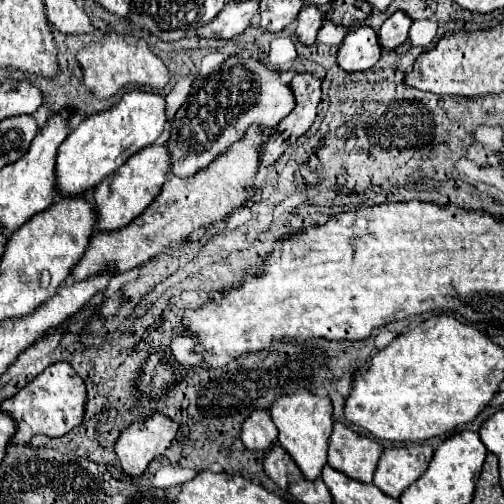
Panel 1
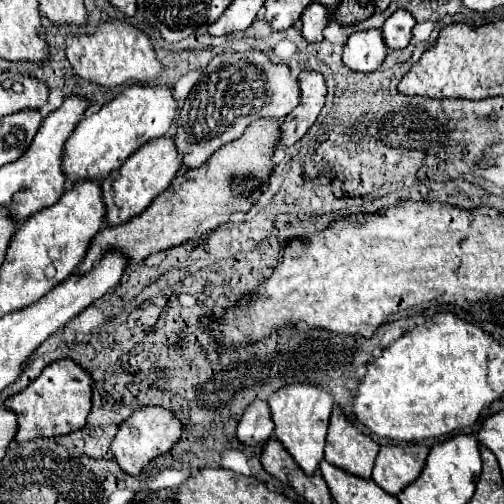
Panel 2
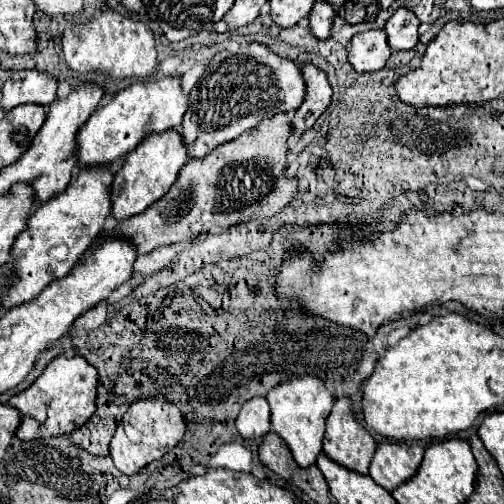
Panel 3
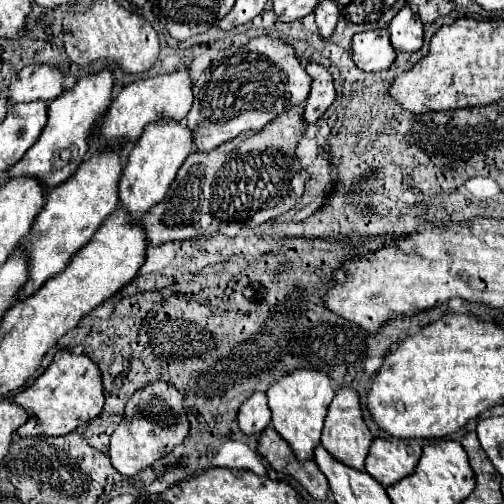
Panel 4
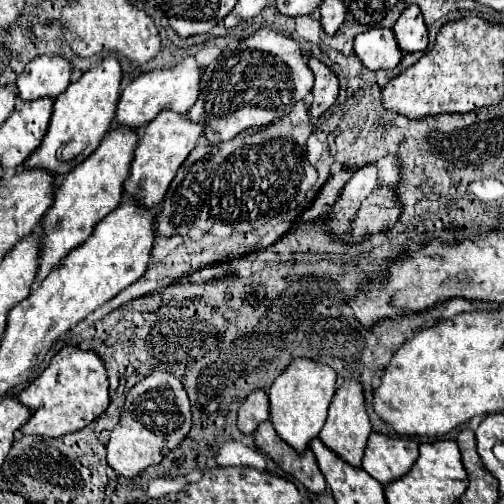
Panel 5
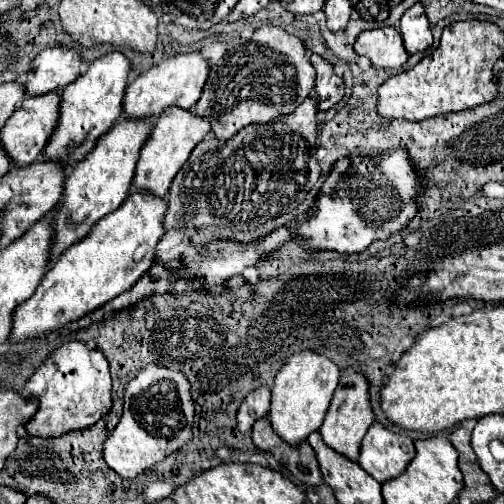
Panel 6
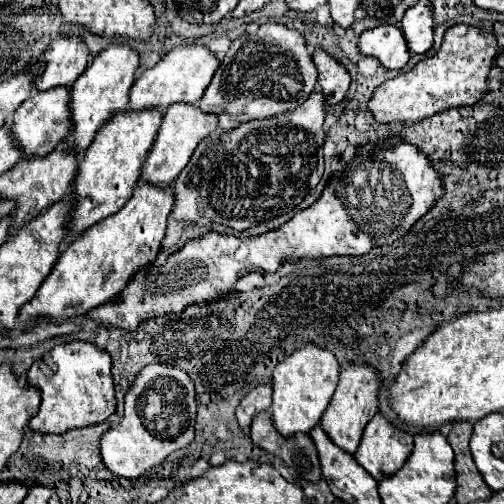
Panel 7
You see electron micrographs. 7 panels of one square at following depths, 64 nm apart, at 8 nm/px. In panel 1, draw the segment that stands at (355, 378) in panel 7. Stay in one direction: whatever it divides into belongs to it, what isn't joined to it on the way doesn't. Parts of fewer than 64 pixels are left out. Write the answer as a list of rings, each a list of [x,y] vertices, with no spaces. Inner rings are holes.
[[[334,420],[334,430],[328,446],[328,464],[346,476],[366,482],[372,482],[374,468],[382,454],[382,446],[354,430],[346,424]]]

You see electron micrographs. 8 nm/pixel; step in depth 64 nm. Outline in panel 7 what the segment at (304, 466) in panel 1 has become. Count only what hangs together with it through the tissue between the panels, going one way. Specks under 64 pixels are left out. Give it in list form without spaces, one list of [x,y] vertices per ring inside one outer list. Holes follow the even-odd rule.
[[[304,344],[304,348],[298,348],[292,356],[282,360],[272,374],[274,394],[272,394],[270,414],[276,430],[284,436],[296,432],[310,432],[320,422],[336,390],[338,372],[340,364],[336,356],[332,356],[332,352],[328,352],[326,348],[320,348],[318,344]]]

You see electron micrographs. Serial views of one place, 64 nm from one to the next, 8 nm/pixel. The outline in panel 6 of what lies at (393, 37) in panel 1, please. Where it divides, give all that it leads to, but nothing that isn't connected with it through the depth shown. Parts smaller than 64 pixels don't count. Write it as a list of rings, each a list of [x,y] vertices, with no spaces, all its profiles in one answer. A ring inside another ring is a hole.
[[[422,4],[410,6],[400,20],[400,34],[408,54],[424,52],[432,46],[432,32]]]

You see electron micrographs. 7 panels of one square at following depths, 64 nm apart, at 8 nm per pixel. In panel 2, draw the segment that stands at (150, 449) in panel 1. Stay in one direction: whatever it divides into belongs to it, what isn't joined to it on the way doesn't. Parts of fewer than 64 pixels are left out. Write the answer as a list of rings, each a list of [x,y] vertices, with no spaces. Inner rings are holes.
[[[148,406],[148,408],[136,410],[132,416],[128,416],[120,424],[116,438],[110,444],[110,450],[112,450],[118,466],[126,474],[136,476],[150,460],[170,452],[172,446],[180,440],[180,436],[182,436],[182,422],[172,412],[168,412],[166,408],[160,408],[160,406]]]

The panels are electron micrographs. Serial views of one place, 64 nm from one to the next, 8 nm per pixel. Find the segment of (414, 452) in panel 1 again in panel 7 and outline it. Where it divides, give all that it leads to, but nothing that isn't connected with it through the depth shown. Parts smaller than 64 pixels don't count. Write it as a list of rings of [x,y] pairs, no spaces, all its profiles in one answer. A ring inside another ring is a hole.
[[[378,412],[366,424],[354,458],[374,476],[374,480],[380,482],[404,466],[412,448],[412,434],[398,430],[384,414]]]

